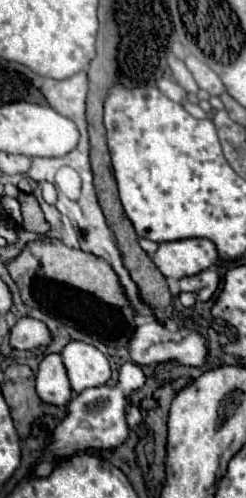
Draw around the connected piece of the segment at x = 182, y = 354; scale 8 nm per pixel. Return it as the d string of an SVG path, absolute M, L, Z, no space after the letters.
M136 313L136 317L134 318L136 331L134 331L132 339L130 339L130 355L132 355L134 363L138 363L138 365L150 365L150 363L176 361L176 363L182 363L186 367L202 367L206 363L206 357L208 357L210 349L206 345L206 339L198 331L188 329L188 327L179 327L177 316L165 323L154 321L148 323L148 325L144 325L146 318L149 319L148 315L140 315L140 313Z

